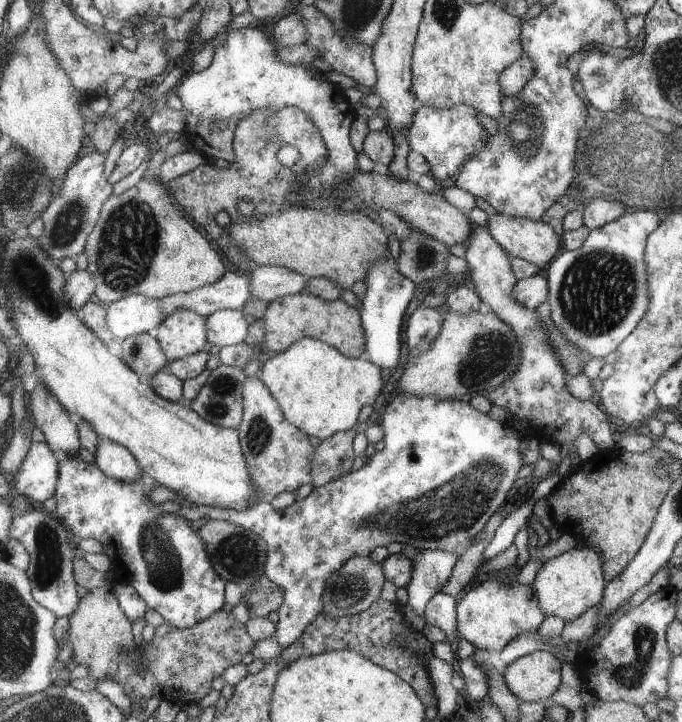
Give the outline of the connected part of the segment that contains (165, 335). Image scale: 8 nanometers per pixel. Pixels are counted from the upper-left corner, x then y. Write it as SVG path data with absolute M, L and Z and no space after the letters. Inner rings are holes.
M179 308L154 331L170 362L202 352L207 344L207 317Z

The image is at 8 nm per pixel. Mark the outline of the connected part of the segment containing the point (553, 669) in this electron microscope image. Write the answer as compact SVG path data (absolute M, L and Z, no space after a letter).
M535 650L506 668L505 681L524 703L551 700L561 686L561 663L551 651Z

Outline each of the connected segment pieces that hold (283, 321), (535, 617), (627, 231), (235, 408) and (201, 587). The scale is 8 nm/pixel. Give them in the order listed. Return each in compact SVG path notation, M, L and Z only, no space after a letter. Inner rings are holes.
M314 277L309 280L307 288L301 294L285 296L268 304L263 315L267 324L265 338L269 350L276 353L287 352L295 342L303 338L315 338L330 344L349 358L366 356L367 334L362 322L362 314L341 299L345 292L335 280L324 277Z
M493 575L483 576L474 581L460 597L457 606L458 630L460 637L479 650L499 652L525 632L538 632L547 614L540 606L533 586L515 582L503 582Z
M653 210L627 211L621 218L593 230L585 244L577 250L562 250L561 254L550 264L547 272L550 292L548 302L551 304L552 324L563 334L575 348L587 352L590 358L600 358L611 354L623 340L627 340L639 322L649 312L649 274L645 254L647 240L661 226L661 220Z
M221 365L211 371L209 381L188 406L206 422L238 429L244 420L245 380L241 368Z
M67 456L67 458L60 458L61 462L61 476L59 476L59 488L57 488L57 494L54 497L57 500L56 510L54 511L58 520L69 528L75 540L84 538L94 538L103 545L103 553L113 560L113 568L111 571L114 573L115 581L118 583L128 583L134 586L135 590L139 592L139 596L143 598L148 604L148 608L157 611L164 619L165 622L169 622L172 626L181 629L193 628L197 626L199 622L205 622L207 618L211 618L213 614L221 611L225 606L225 584L226 580L215 571L212 558L209 552L207 552L207 546L202 536L199 536L199 531L193 530L193 524L187 518L183 516L177 516L177 514L167 514L161 511L158 504L151 502L151 487L157 485L155 482L149 480L144 476L143 480L133 480L133 482L127 482L127 480L117 480L117 478L109 478L101 467L97 464L87 464L83 460L82 456Z

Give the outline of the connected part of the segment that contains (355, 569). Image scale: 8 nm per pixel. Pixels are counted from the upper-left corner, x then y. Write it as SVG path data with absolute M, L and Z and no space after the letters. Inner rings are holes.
M370 555L355 556L355 558L347 560L341 569L330 577L325 594L323 594L325 608L322 612L333 618L361 614L380 600L385 582L387 582L387 578L383 566L379 562L375 562Z

